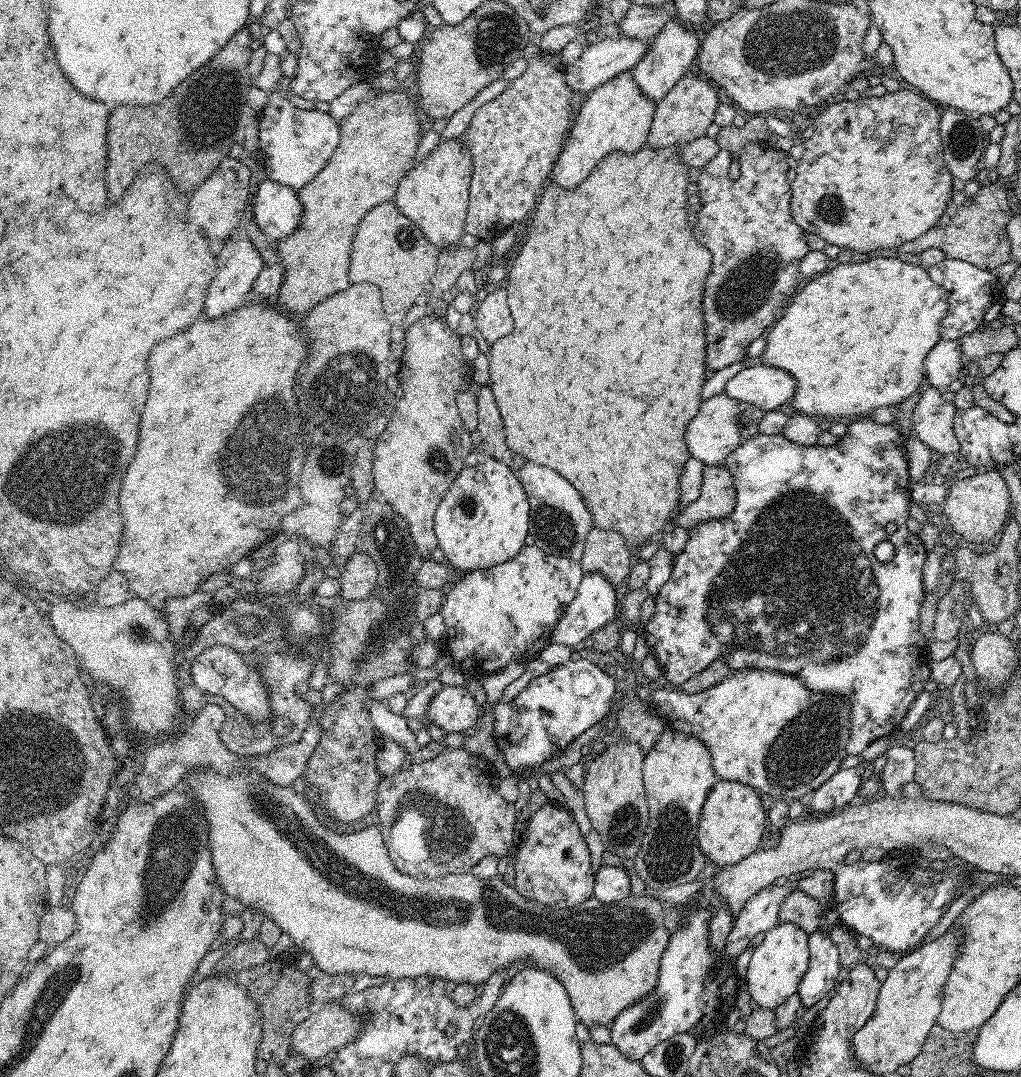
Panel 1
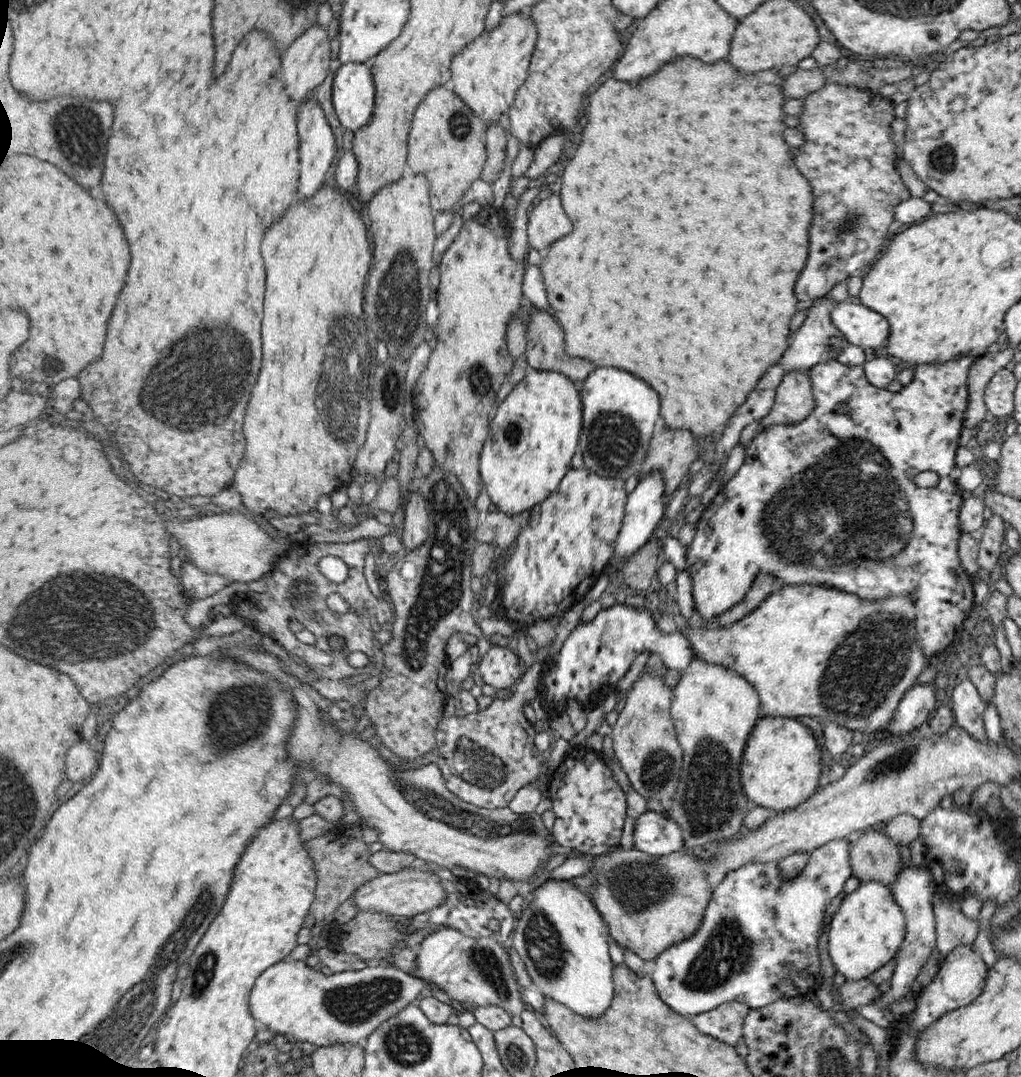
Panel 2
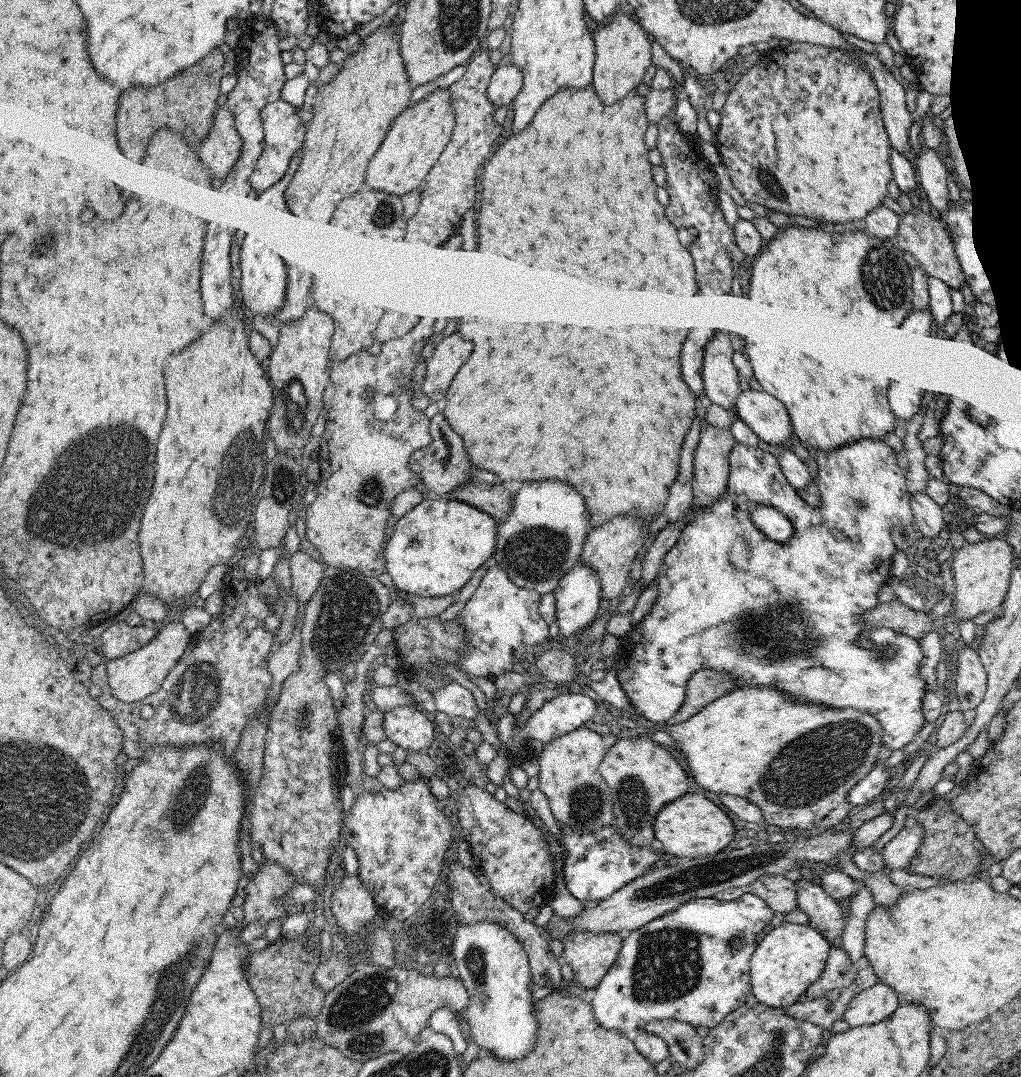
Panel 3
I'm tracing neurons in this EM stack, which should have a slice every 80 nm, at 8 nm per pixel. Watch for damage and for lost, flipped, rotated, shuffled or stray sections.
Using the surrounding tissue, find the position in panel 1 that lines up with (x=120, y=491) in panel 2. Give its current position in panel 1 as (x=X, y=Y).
(x=12, y=593)

